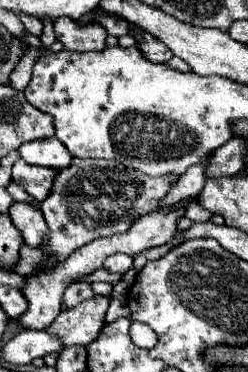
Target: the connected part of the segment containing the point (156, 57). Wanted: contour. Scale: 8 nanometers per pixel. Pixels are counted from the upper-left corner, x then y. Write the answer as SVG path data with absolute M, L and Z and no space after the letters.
M141 31L141 33L143 33L143 37L137 41L137 47L151 63L167 63L173 57L173 51L167 49L167 45L163 45L159 39L155 39L153 35L149 35L145 31Z

